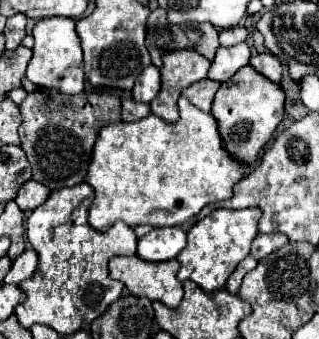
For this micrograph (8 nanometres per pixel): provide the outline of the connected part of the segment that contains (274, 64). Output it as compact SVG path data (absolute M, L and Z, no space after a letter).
M257 54L251 58L251 66L259 70L263 76L267 76L271 82L281 84L283 80L283 64L273 54Z

